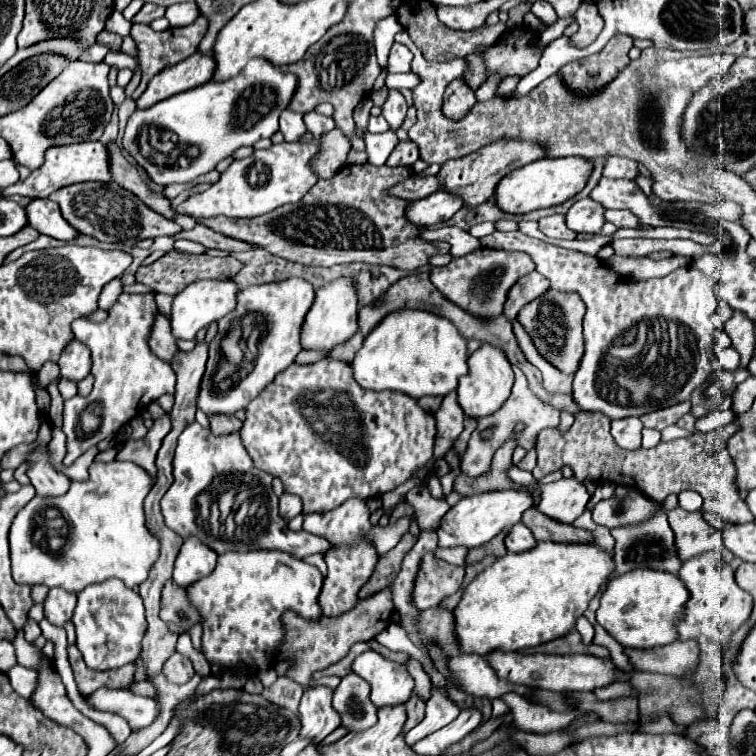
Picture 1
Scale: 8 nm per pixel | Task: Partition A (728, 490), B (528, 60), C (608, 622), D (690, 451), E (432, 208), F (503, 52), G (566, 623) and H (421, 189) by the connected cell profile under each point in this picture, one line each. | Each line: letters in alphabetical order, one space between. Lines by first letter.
A D
B F
C
E
G
H

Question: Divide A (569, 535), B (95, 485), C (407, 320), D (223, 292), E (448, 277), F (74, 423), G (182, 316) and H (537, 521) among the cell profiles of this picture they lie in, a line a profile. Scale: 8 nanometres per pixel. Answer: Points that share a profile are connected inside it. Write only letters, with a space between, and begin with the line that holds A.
A H
B
C
D G
E
F

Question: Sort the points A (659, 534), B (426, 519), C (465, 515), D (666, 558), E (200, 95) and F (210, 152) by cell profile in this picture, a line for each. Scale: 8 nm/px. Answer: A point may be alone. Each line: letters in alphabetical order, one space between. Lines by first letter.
A D
B
C
E F

